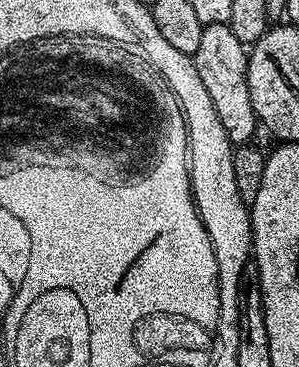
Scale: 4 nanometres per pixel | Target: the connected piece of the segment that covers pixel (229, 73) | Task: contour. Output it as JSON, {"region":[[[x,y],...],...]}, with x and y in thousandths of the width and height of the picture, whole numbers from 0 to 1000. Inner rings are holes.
{"region":[[[759,60],[702,65],[676,87],[662,142],[649,150],[656,193],[702,259],[702,275],[742,327],[742,351],[769,371],[779,401],[823,398],[846,384],[863,357],[863,324],[849,283],[836,283],[836,229],[829,226],[829,136],[819,117],[783,98]]]}

